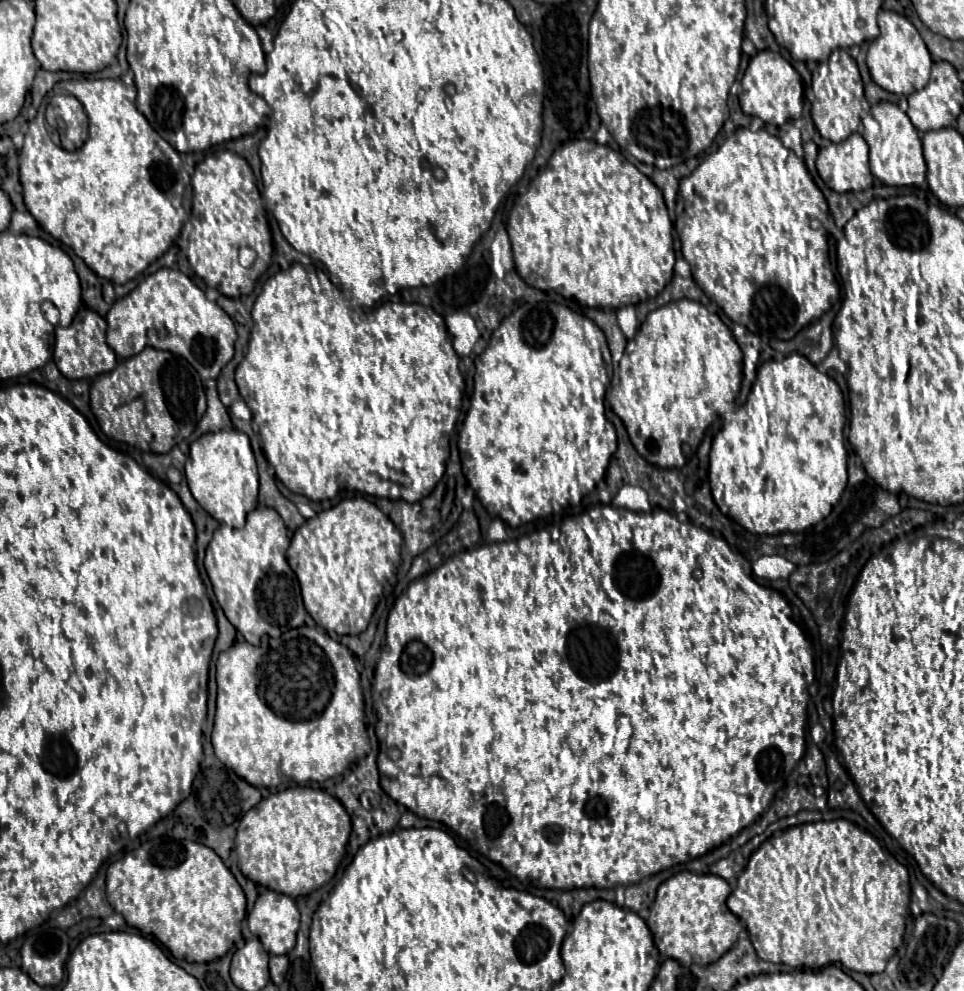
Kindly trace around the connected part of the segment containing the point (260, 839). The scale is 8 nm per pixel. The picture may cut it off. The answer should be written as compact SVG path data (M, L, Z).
M309 786L287 788L253 806L237 828L235 852L239 870L249 880L287 896L305 896L329 882L346 852L351 818L343 804Z

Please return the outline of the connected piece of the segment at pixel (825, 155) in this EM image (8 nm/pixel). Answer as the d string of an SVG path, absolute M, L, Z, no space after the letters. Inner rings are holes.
M859 132L839 144L819 150L817 172L835 192L861 192L873 184L869 170L869 148Z

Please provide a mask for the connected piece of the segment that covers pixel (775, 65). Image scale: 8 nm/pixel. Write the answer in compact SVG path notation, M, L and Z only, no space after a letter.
M771 50L757 52L741 80L743 92L739 94L739 104L745 114L757 116L763 122L771 122L781 126L787 120L797 120L803 110L804 86L797 70L779 54Z

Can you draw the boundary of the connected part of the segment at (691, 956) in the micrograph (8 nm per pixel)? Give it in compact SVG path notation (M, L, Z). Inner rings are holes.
M685 870L665 880L657 888L657 896L647 918L657 950L685 966L693 962L711 964L725 954L743 930L741 920L725 904L729 892L729 884L715 874L695 874Z

